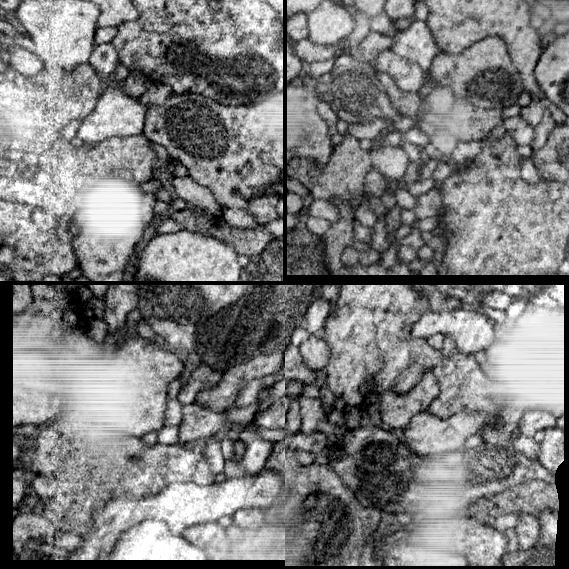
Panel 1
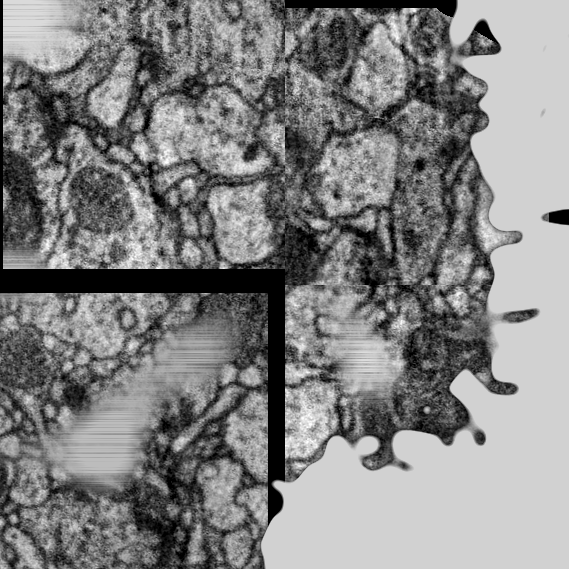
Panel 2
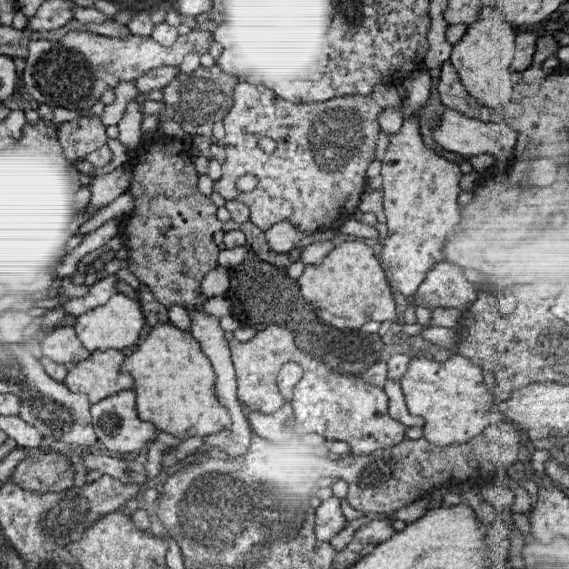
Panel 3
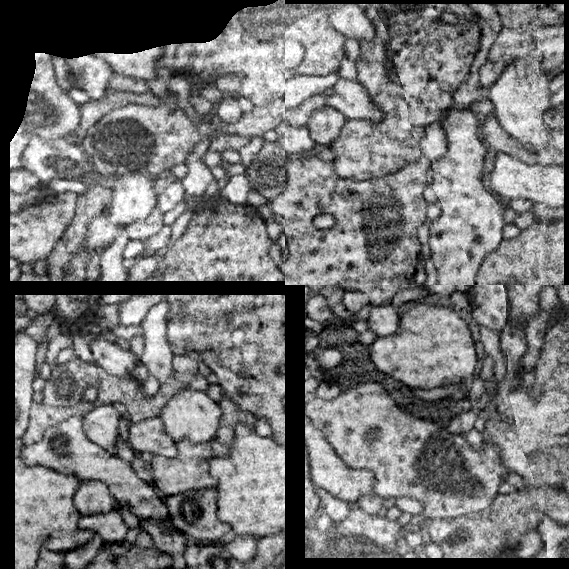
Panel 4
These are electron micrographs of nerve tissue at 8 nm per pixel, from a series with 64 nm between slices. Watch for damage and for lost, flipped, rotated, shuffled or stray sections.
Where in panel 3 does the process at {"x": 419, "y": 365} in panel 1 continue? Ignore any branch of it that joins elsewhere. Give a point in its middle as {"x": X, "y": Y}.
{"x": 174, "y": 382}

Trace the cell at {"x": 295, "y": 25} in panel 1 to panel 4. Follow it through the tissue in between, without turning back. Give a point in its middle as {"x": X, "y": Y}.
{"x": 327, "y": 123}

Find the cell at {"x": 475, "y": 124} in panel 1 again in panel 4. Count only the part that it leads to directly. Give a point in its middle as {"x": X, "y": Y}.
{"x": 137, "y": 230}

